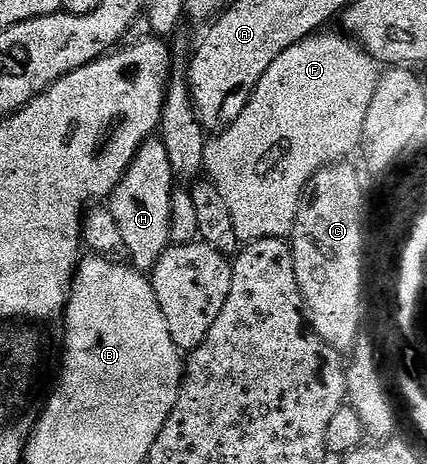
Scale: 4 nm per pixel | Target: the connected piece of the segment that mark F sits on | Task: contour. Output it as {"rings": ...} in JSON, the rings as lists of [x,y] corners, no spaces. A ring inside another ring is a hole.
{"rings":[[[316,34],[308,36],[306,40],[297,42],[293,46],[289,46],[289,50],[282,52],[273,62],[273,66],[269,66],[269,70],[265,70],[263,77],[259,79],[259,85],[251,93],[251,100],[245,106],[243,113],[228,128],[224,128],[222,132],[212,135],[207,141],[203,167],[206,175],[211,175],[208,176],[210,183],[215,185],[215,189],[219,191],[221,198],[225,200],[225,206],[233,218],[236,237],[240,241],[250,242],[252,240],[263,240],[267,236],[278,236],[280,238],[290,237],[293,226],[295,225],[295,219],[297,218],[299,199],[305,190],[305,186],[313,178],[313,174],[317,174],[322,168],[329,167],[330,164],[346,161],[348,159],[347,155],[350,152],[358,153],[360,151],[363,143],[365,114],[369,114],[369,102],[373,102],[373,94],[379,85],[381,68],[372,56],[367,55],[354,40],[348,38],[346,35],[323,35]]]}

